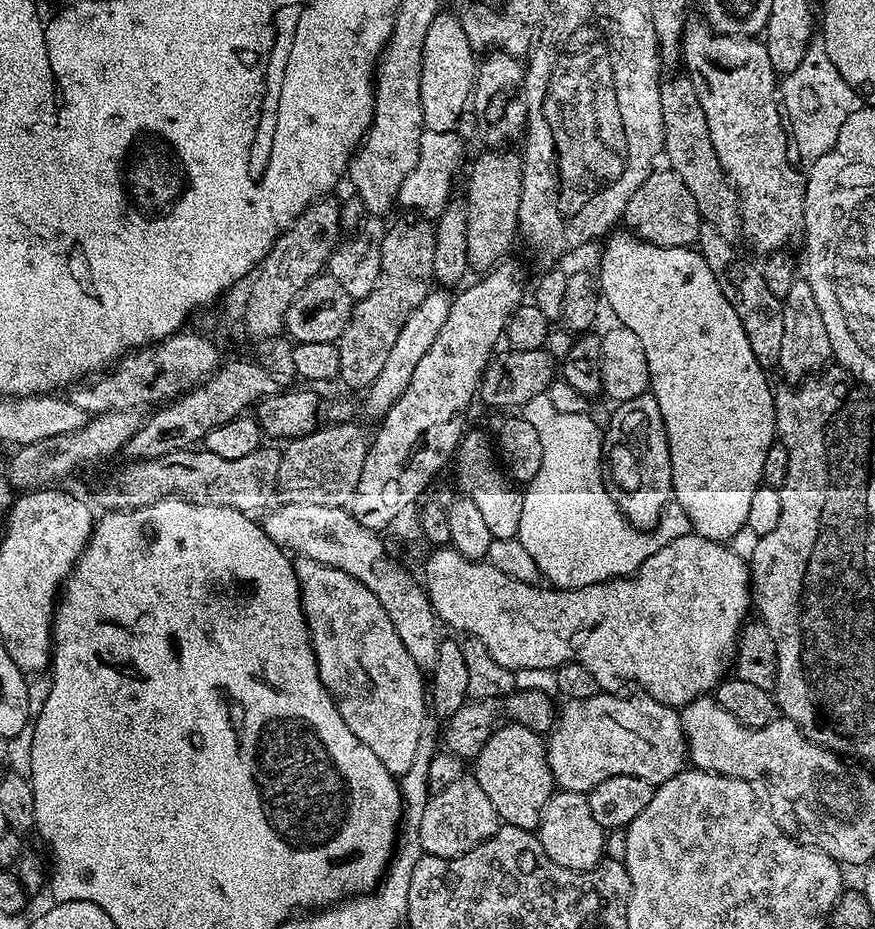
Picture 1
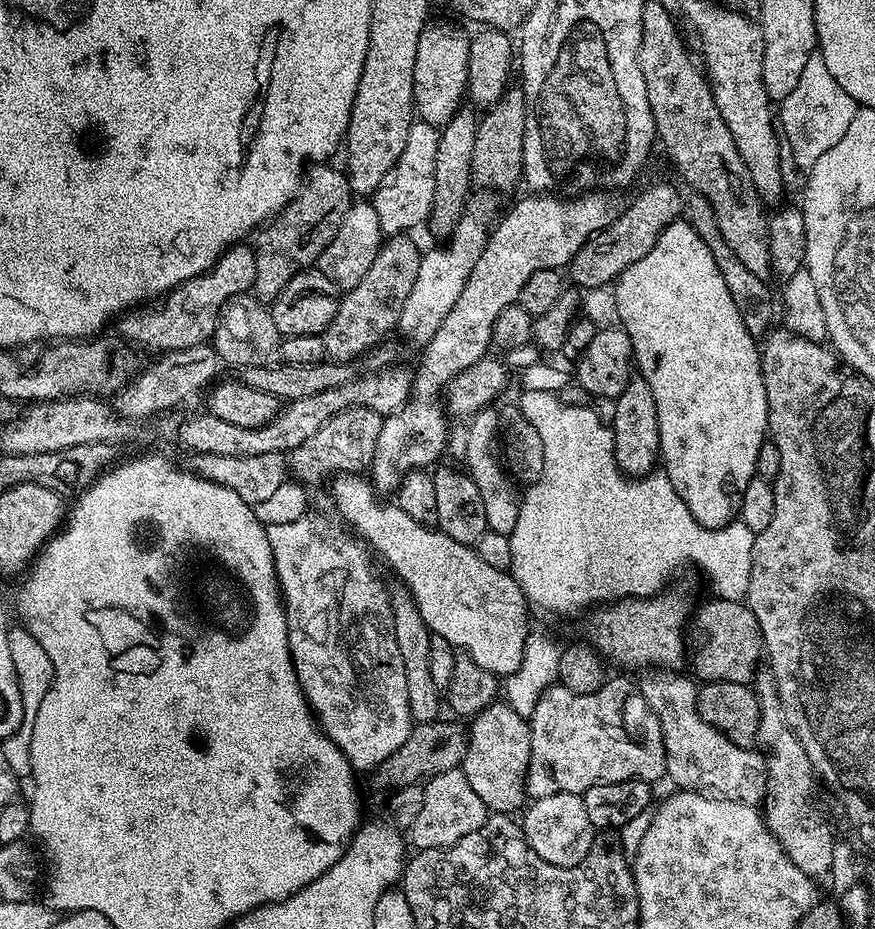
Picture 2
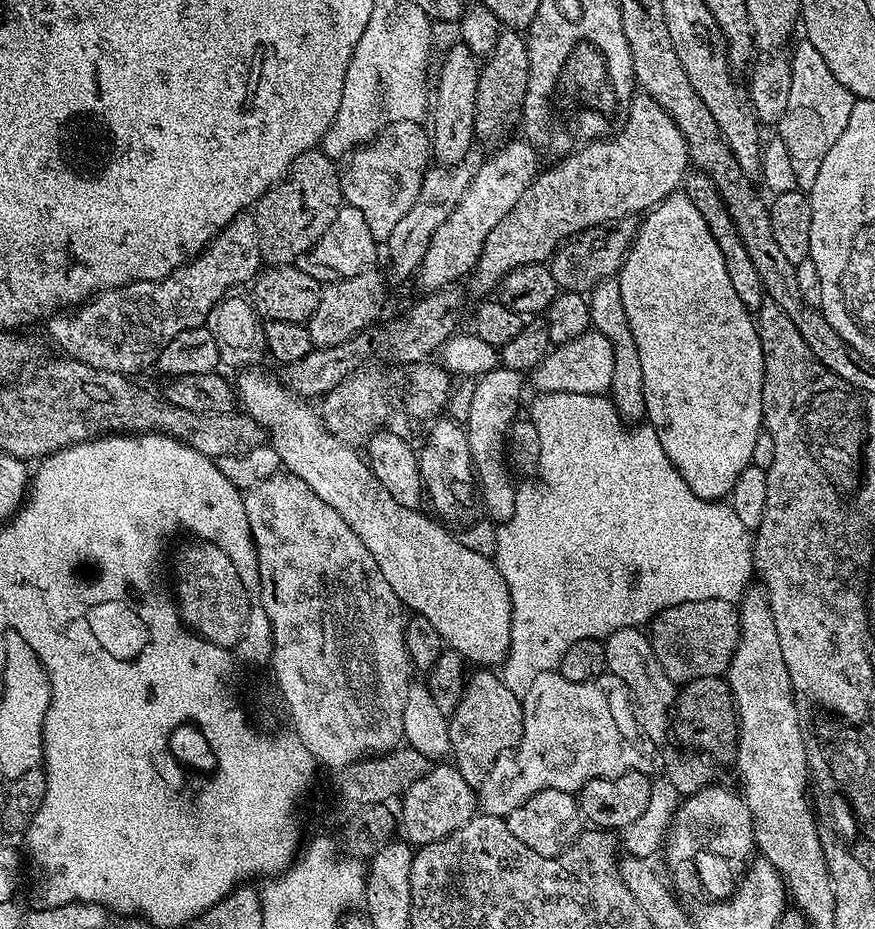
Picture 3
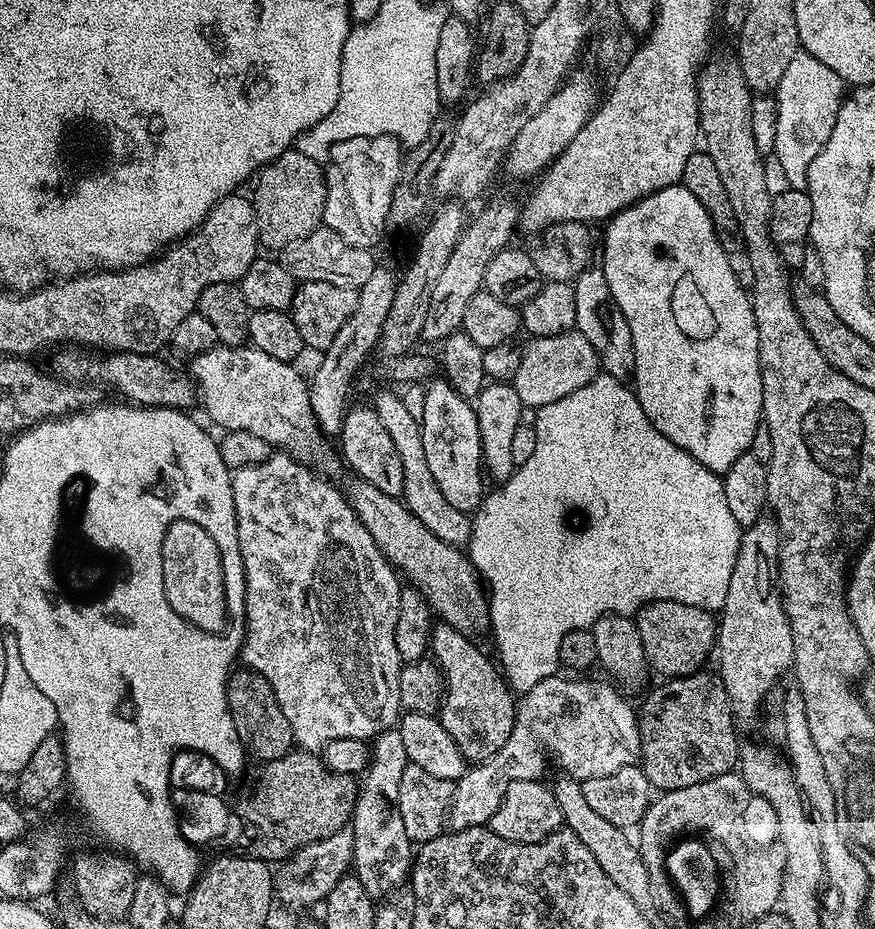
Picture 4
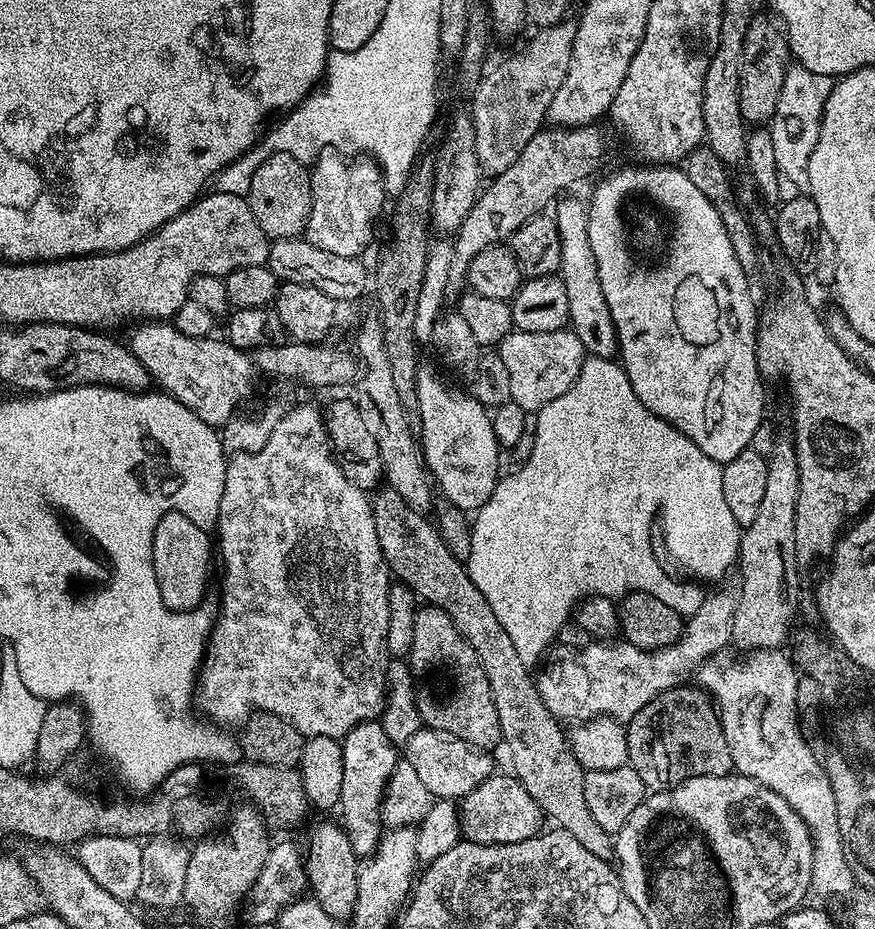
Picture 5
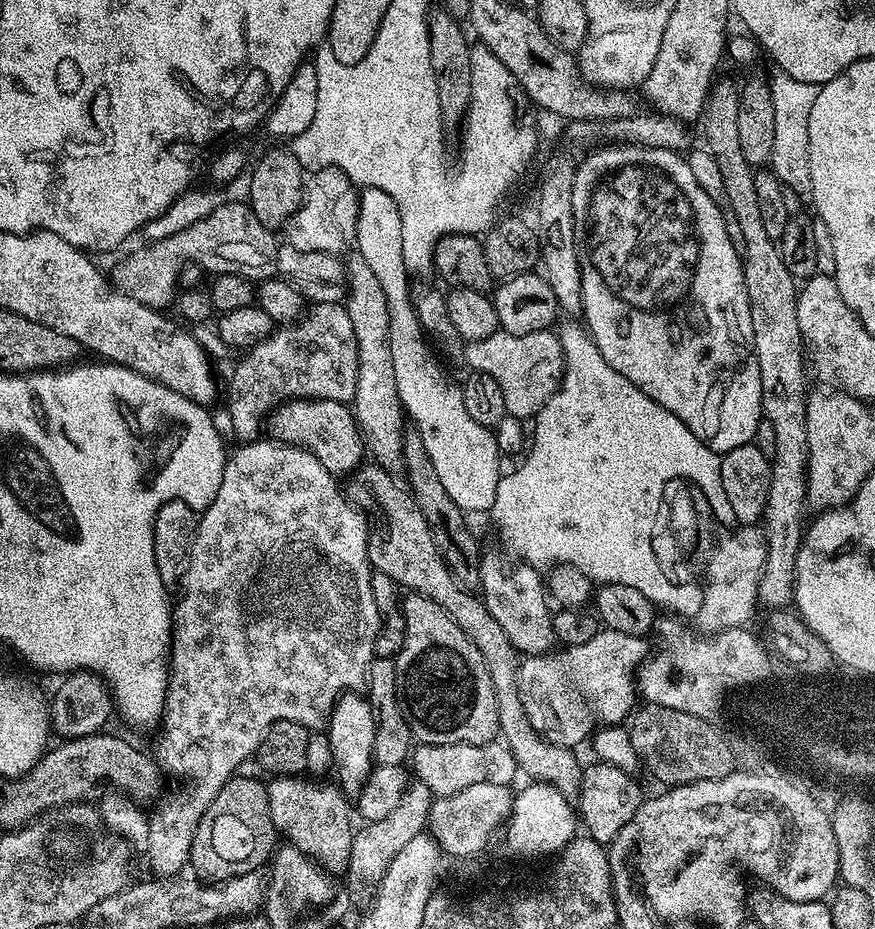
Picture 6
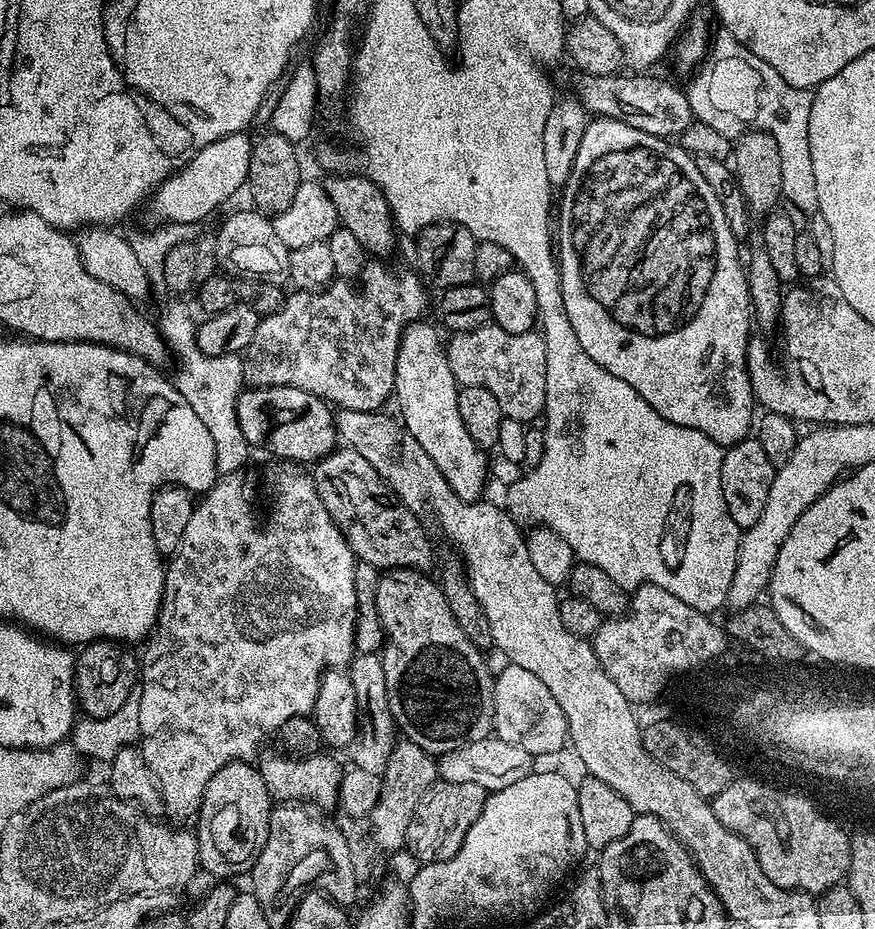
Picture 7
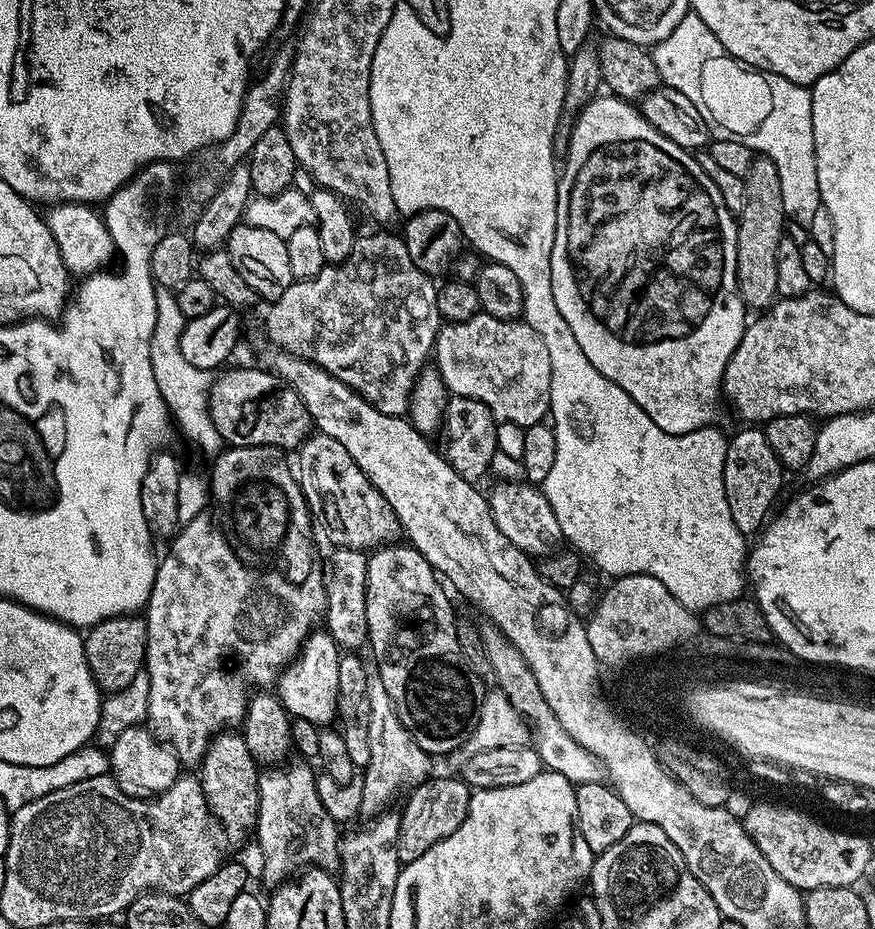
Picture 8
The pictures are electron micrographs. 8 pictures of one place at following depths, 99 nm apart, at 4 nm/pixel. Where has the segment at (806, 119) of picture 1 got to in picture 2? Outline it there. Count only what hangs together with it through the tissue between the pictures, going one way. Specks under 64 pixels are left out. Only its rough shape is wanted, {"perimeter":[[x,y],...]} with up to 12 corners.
{"perimeter":[[818,54],[778,108],[807,170],[838,146],[857,102]]}

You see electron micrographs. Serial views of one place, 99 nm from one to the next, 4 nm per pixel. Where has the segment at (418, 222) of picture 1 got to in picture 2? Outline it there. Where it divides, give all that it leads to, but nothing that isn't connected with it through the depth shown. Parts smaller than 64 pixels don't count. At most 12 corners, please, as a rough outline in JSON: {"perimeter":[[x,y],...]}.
{"perimeter":[[381,243],[366,278],[339,297],[327,359],[359,361],[397,331],[421,249]]}

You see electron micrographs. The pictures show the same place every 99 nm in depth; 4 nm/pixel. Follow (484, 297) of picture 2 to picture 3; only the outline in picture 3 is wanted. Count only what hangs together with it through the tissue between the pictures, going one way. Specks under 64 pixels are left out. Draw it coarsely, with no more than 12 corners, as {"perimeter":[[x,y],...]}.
{"perimeter":[[633,95],[545,167],[487,235],[472,292],[683,185],[688,143]]}

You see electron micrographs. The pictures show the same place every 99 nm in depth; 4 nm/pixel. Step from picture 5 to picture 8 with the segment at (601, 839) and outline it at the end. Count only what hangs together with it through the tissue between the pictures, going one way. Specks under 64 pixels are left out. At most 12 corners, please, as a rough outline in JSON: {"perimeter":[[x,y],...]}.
{"perimeter":[[316,432],[298,449],[309,513],[337,548],[401,535],[346,446]]}

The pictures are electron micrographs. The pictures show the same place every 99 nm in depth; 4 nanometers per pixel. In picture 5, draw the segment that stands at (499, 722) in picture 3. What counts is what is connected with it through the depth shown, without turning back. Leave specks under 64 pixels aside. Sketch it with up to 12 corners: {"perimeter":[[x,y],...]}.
{"perimeter":[[417,607],[406,659],[427,727],[501,743],[478,654],[440,608]]}

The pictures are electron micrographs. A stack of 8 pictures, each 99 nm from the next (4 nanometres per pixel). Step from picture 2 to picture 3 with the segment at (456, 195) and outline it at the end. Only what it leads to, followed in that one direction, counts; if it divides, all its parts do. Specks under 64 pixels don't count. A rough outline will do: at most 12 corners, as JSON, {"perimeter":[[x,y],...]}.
{"perimeter":[[448,48],[434,76],[432,154],[455,166],[476,136],[477,56]]}

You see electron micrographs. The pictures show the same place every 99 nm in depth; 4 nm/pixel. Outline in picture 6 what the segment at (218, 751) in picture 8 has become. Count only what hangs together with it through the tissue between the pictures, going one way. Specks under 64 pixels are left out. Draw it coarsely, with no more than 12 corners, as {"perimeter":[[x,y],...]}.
{"perimeter":[[267,783],[220,787],[198,822],[202,881],[263,869],[277,847]]}

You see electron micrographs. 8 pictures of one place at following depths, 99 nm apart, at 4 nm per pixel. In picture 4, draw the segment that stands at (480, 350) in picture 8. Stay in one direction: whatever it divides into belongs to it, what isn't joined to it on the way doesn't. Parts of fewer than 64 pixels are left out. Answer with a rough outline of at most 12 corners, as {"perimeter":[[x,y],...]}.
{"perimeter":[[581,332],[538,336],[514,377],[535,410],[601,375]]}

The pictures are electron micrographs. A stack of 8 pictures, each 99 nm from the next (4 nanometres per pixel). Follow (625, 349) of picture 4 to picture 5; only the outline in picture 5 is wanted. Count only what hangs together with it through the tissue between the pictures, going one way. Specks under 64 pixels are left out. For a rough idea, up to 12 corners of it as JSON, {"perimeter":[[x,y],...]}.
{"perimeter":[[555,201],[558,275],[588,356],[620,343],[590,250],[588,206]]}

